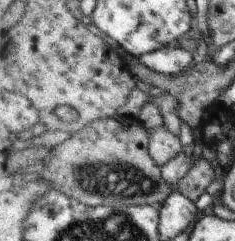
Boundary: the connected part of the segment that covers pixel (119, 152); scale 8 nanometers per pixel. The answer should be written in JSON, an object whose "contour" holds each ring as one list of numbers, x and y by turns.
{"contour":[[116,116,94,120,94,122,84,127,82,132,61,138,59,145,56,147,56,152,54,152,57,160,56,166,52,168,54,172,50,174,50,166,48,166,46,172,39,178,51,184,57,192,66,193,66,196,70,196,70,198,77,198,82,200,84,204,94,204,94,206,102,204,122,208,122,206,130,204,130,206,152,205,159,208,176,190,196,203,205,194,210,182,216,178,214,166,210,164,210,161,200,158,194,162,192,168,188,170,188,174,182,178,182,182,178,186,172,186,162,178,160,166,152,160,152,156,148,155,148,137,151,131,152,129,144,128,134,117]]}

